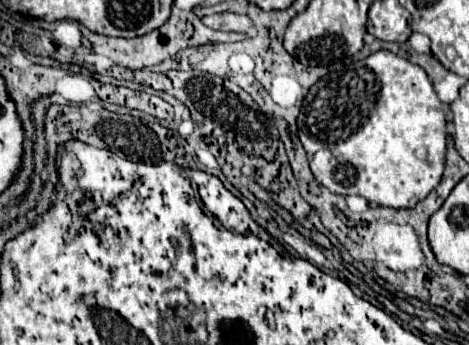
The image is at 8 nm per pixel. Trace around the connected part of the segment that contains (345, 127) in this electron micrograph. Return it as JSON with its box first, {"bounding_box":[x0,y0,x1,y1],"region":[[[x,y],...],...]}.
{"bounding_box":[297,51,447,209],"region":[[[377,51],[361,61],[351,61],[343,71],[337,73],[329,73],[325,77],[321,77],[307,93],[307,97],[303,99],[301,105],[301,113],[297,117],[297,127],[299,127],[299,139],[303,143],[303,149],[307,153],[309,159],[309,167],[315,175],[315,179],[327,187],[331,193],[339,193],[339,195],[359,195],[365,197],[369,203],[373,205],[381,205],[381,207],[391,207],[391,209],[413,209],[419,201],[423,201],[441,181],[443,175],[443,167],[445,167],[445,145],[447,145],[447,123],[445,123],[445,113],[443,113],[443,103],[437,97],[437,93],[433,91],[433,83],[429,81],[425,69],[421,69],[419,65],[391,53],[391,51]]]}

